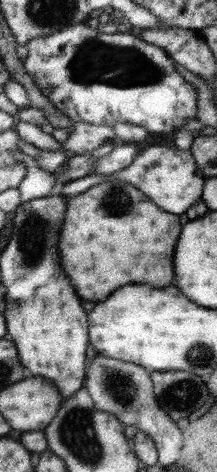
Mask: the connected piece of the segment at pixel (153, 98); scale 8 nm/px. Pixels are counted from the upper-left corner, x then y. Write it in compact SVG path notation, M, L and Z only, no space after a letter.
M87 22L79 23L60 31L55 31L53 34L47 36L40 36L36 39L29 40L27 43L26 58L23 61L23 68L29 76L33 77L35 85L38 86L38 90L47 96L47 99L54 104L55 108L59 112L65 114L73 123L75 122L89 122L99 126L112 126L117 122L129 122L137 126L143 126L147 129L147 132L173 132L174 130L183 129L189 121L192 119L197 120L197 101L198 94L195 86L185 81L185 78L175 70L175 64L173 60L167 56L168 52L163 52L161 47L149 43L143 42L143 39L139 40L137 35L133 34L101 34L97 29L89 28Z

